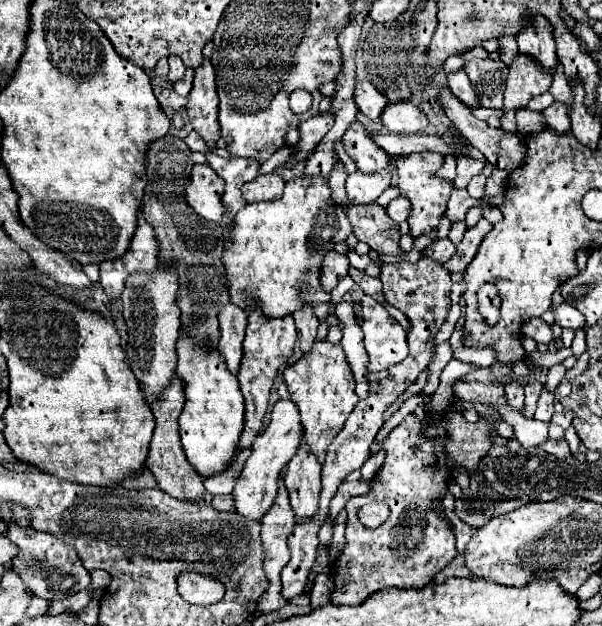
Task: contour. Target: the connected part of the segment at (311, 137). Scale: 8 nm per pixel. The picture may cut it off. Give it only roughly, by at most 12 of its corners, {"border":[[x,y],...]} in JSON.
{"border":[[327,112],[299,124],[301,140],[297,160],[305,160],[309,150],[331,128]]}

